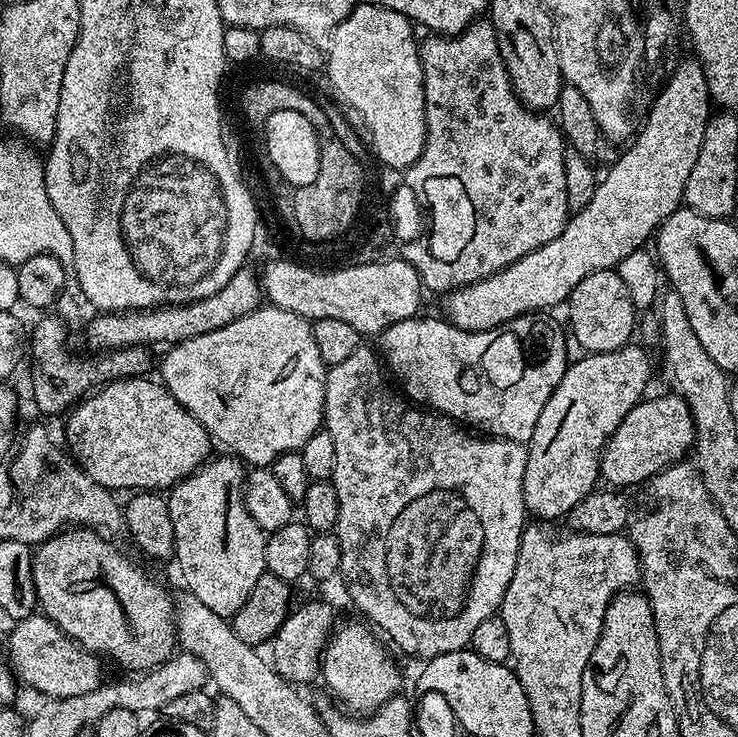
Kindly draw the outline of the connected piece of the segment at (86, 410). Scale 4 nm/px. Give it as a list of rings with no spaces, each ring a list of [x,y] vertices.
[[[129,378],[127,380],[117,380],[109,382],[99,390],[93,391],[84,397],[79,404],[71,409],[72,417],[68,420],[68,440],[72,443],[72,448],[76,451],[75,459],[78,461],[84,473],[90,478],[94,478],[94,482],[101,484],[103,488],[119,490],[119,488],[132,488],[128,490],[168,490],[173,486],[185,480],[187,476],[192,475],[197,468],[204,467],[206,461],[213,455],[212,444],[213,437],[209,436],[208,431],[202,426],[202,422],[198,422],[198,418],[194,418],[194,414],[190,414],[168,393],[168,389],[163,383],[157,382],[152,378]]]

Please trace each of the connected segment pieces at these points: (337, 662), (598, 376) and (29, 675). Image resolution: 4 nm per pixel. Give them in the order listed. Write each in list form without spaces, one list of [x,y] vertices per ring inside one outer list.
[[[367,623],[343,624],[333,631],[324,650],[322,680],[324,676],[329,690],[345,704],[341,704],[345,709],[356,714],[370,714],[401,691],[400,672],[380,645],[381,637]]]
[[[632,342],[627,346],[620,348],[617,352],[594,352],[591,354],[581,355],[581,360],[573,359],[569,363],[568,369],[564,371],[562,382],[554,390],[554,394],[550,394],[550,399],[542,408],[542,413],[538,416],[537,425],[534,426],[534,433],[527,442],[527,460],[526,471],[523,475],[523,500],[525,511],[529,515],[536,515],[540,518],[550,518],[556,520],[567,517],[568,512],[578,506],[578,502],[582,502],[582,498],[586,498],[597,487],[600,475],[600,454],[604,450],[604,443],[608,441],[608,437],[614,434],[614,430],[618,430],[618,426],[622,422],[622,418],[626,418],[626,414],[630,414],[630,410],[641,400],[645,399],[648,388],[648,379],[652,376],[652,360],[648,357],[649,349],[641,346],[639,343]]]
[[[33,614],[16,621],[6,644],[9,644],[7,659],[17,681],[21,685],[29,684],[34,691],[41,692],[41,697],[70,698],[74,694],[86,694],[102,683],[101,661],[87,648],[81,648],[48,616]]]

